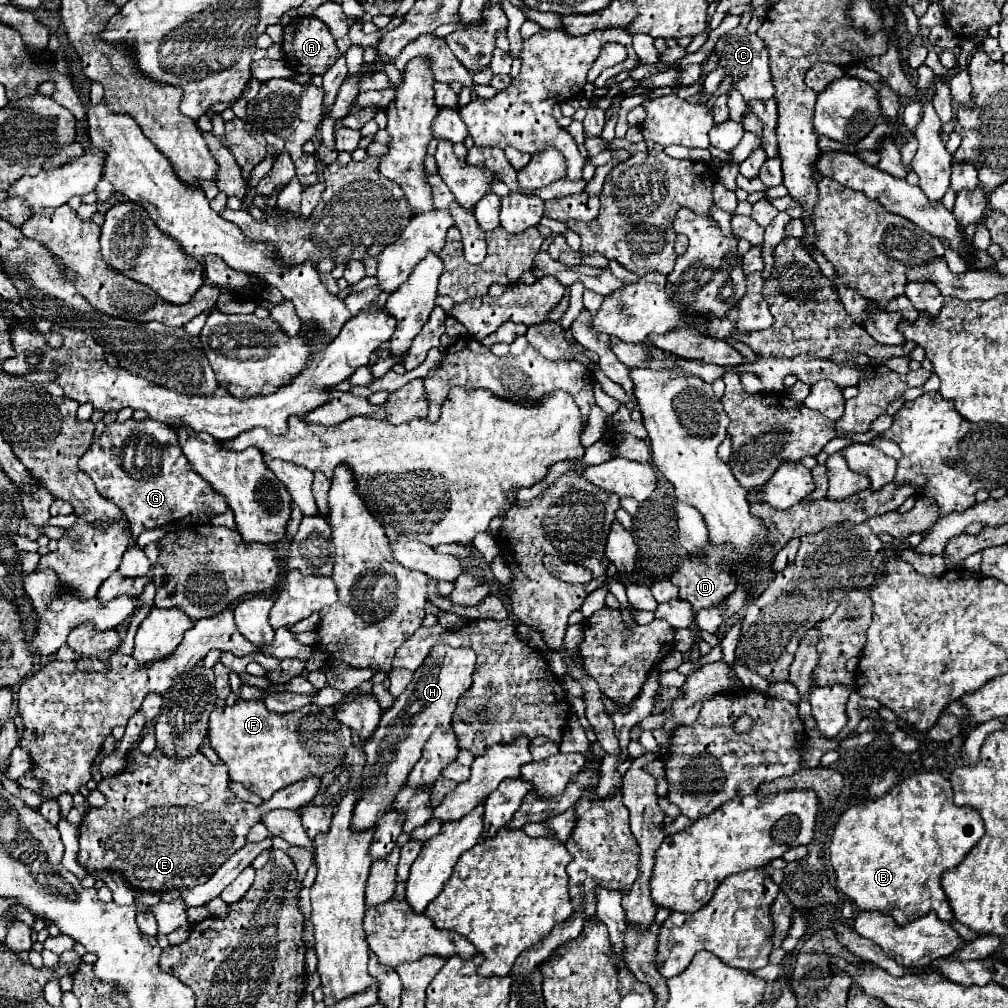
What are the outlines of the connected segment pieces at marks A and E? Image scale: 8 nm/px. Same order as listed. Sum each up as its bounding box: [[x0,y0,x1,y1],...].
[[282,16,340,74],[78,750,320,908]]

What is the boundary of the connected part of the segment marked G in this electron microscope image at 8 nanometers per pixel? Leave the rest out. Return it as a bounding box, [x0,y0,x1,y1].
[78,420,228,536]

